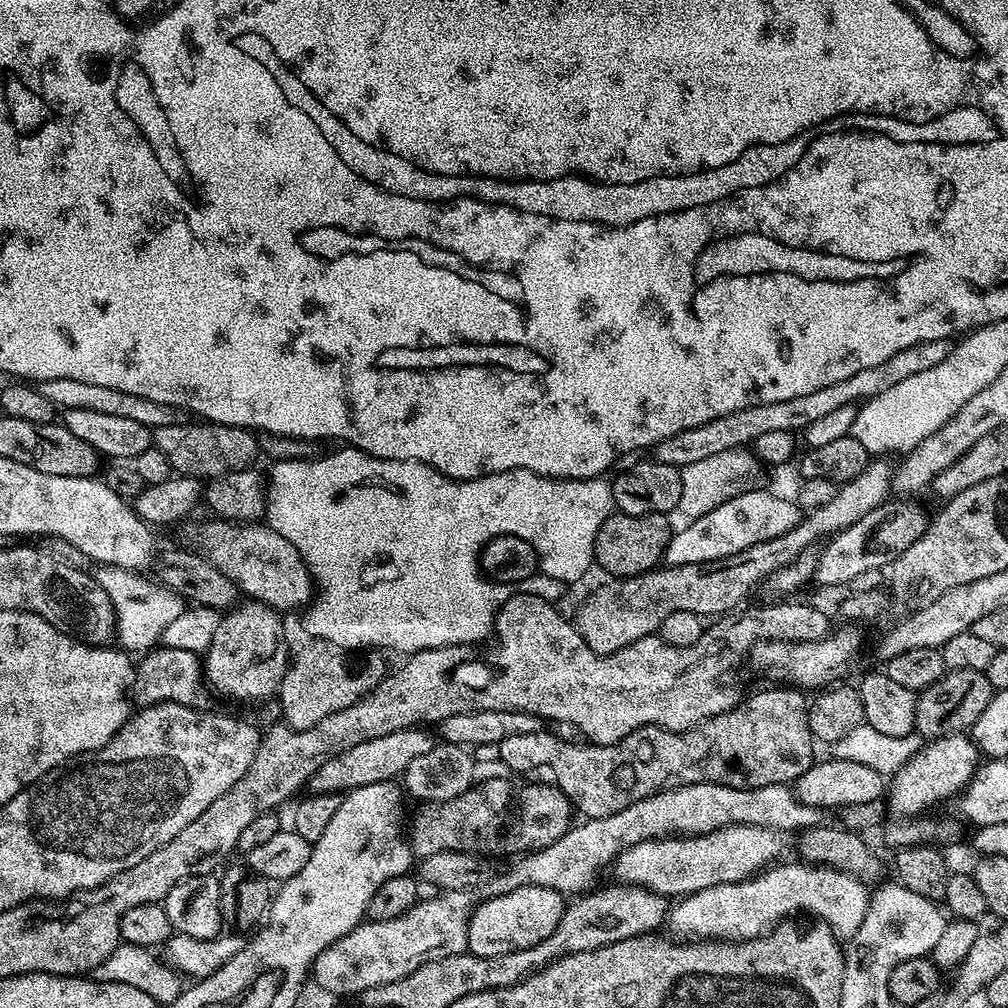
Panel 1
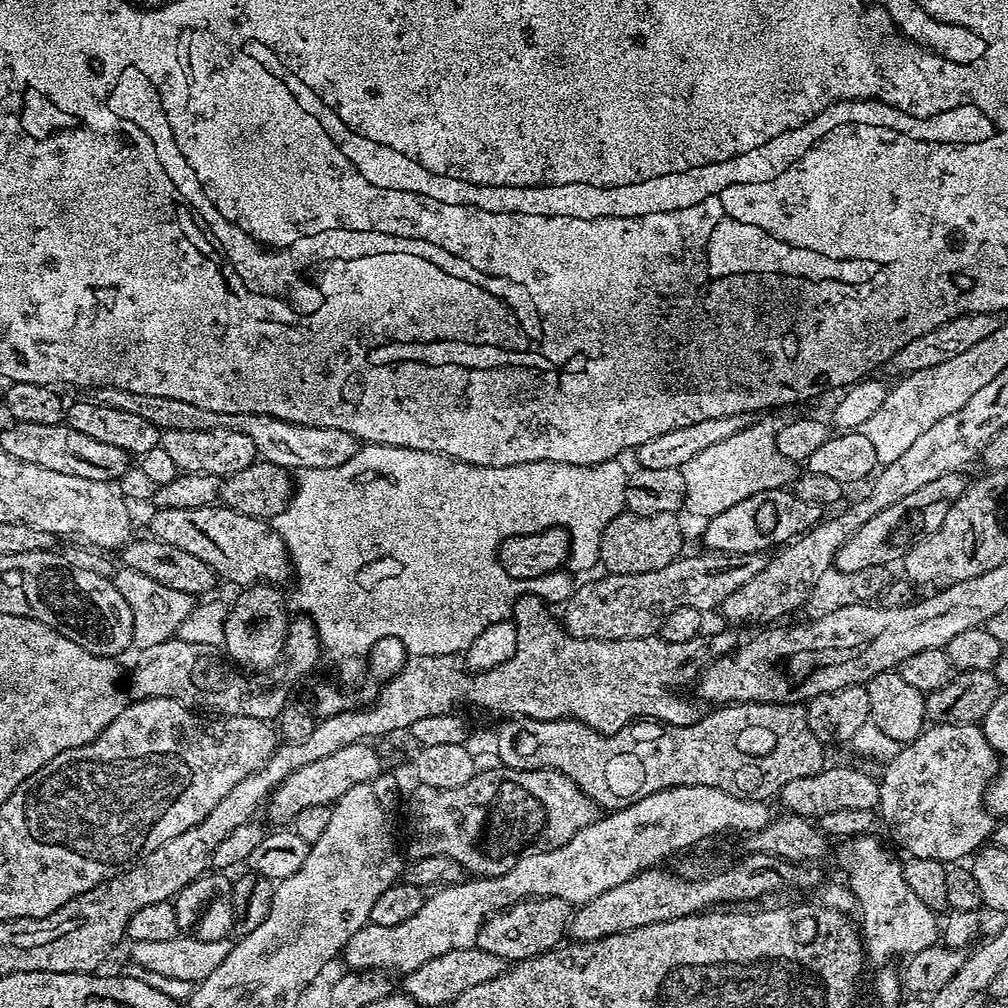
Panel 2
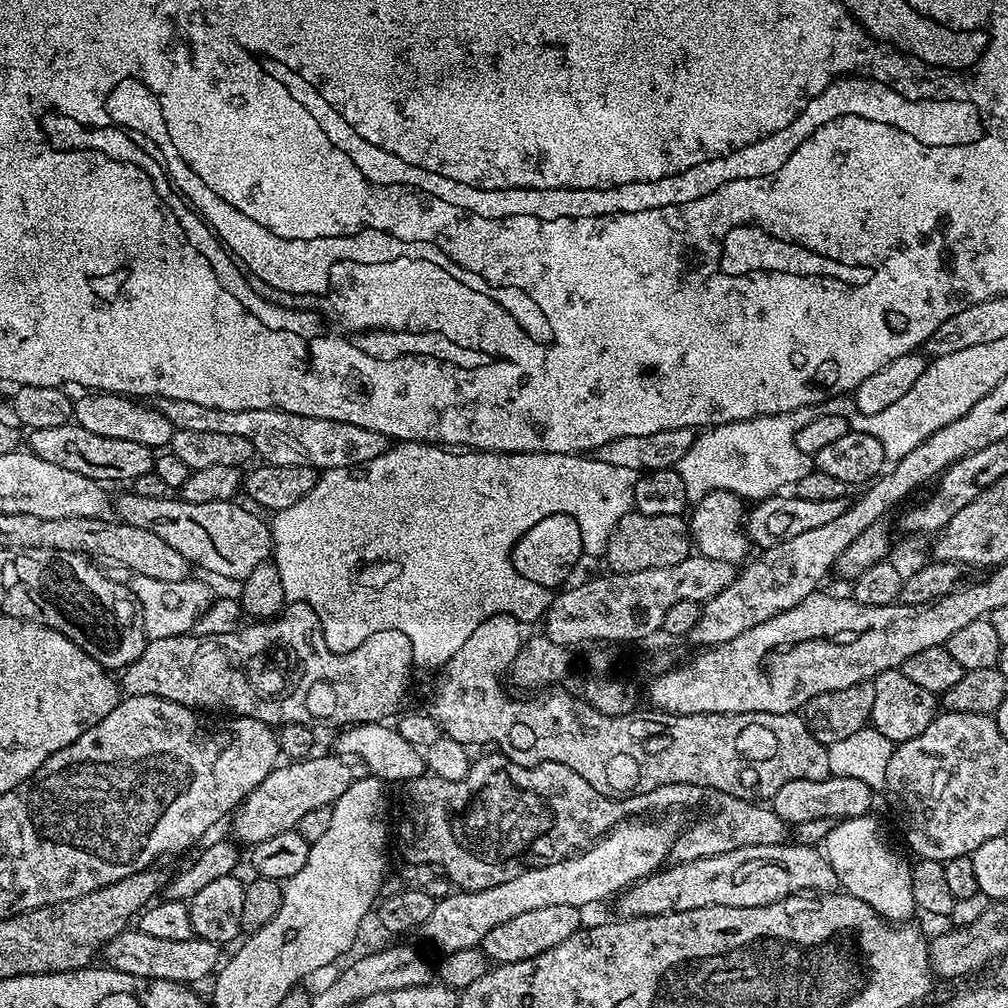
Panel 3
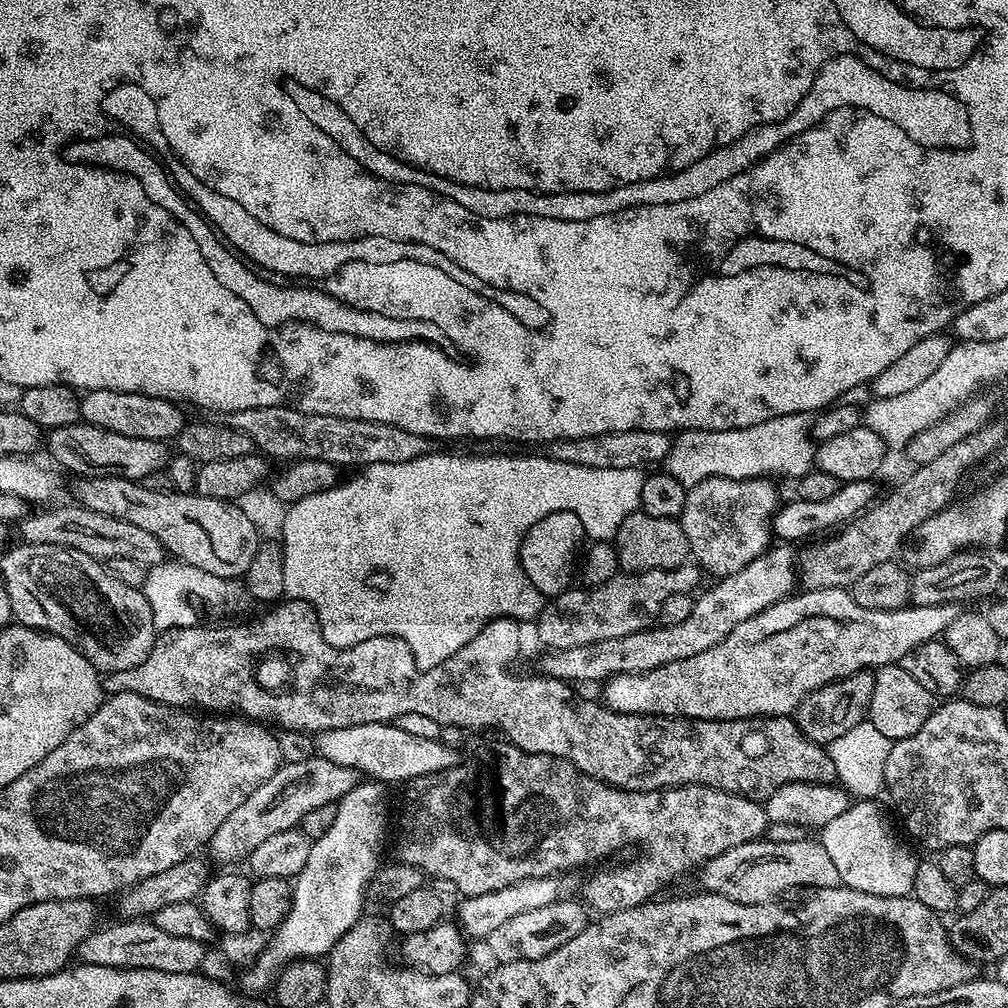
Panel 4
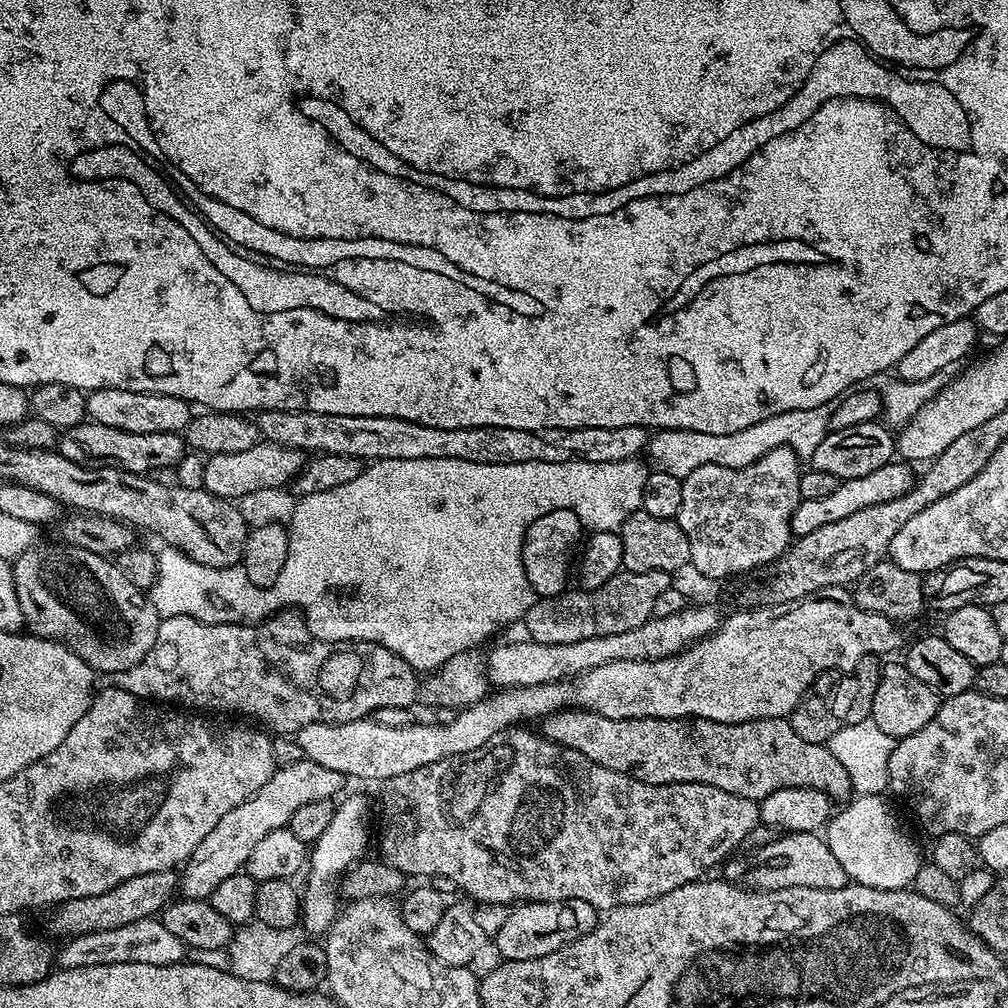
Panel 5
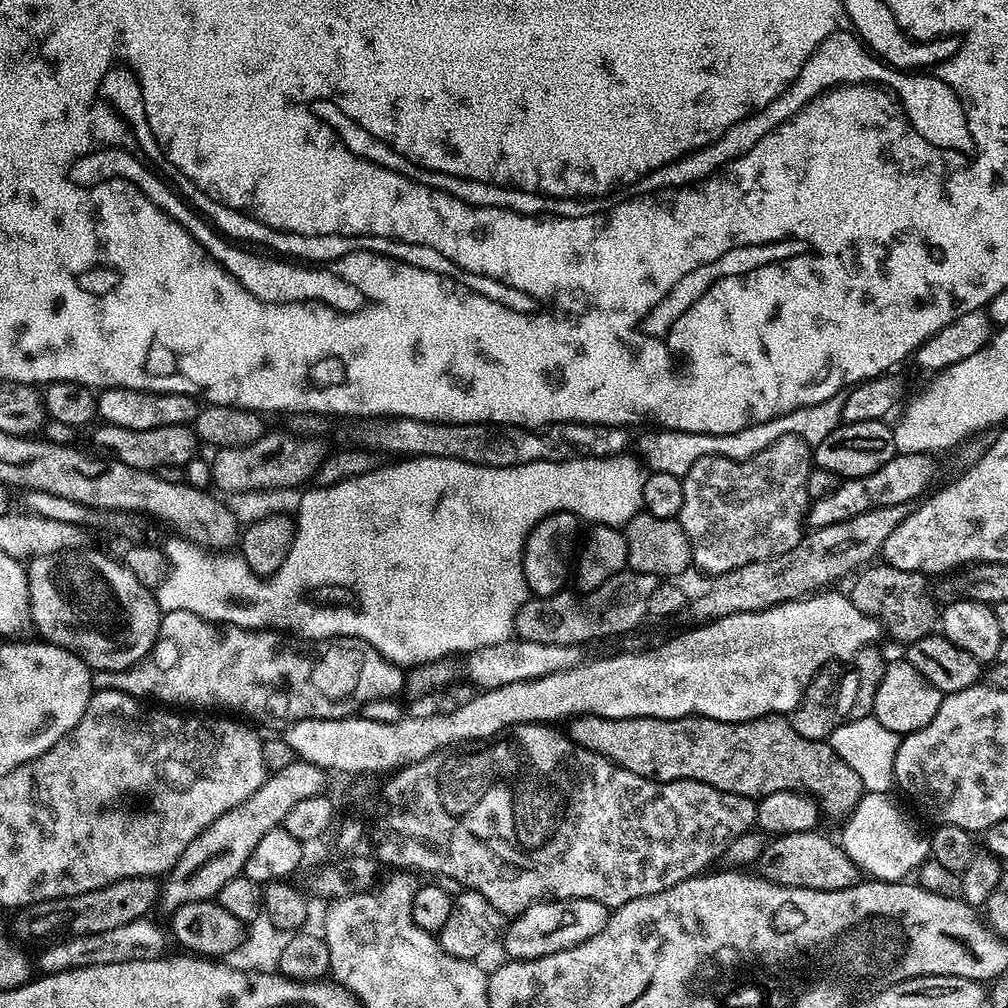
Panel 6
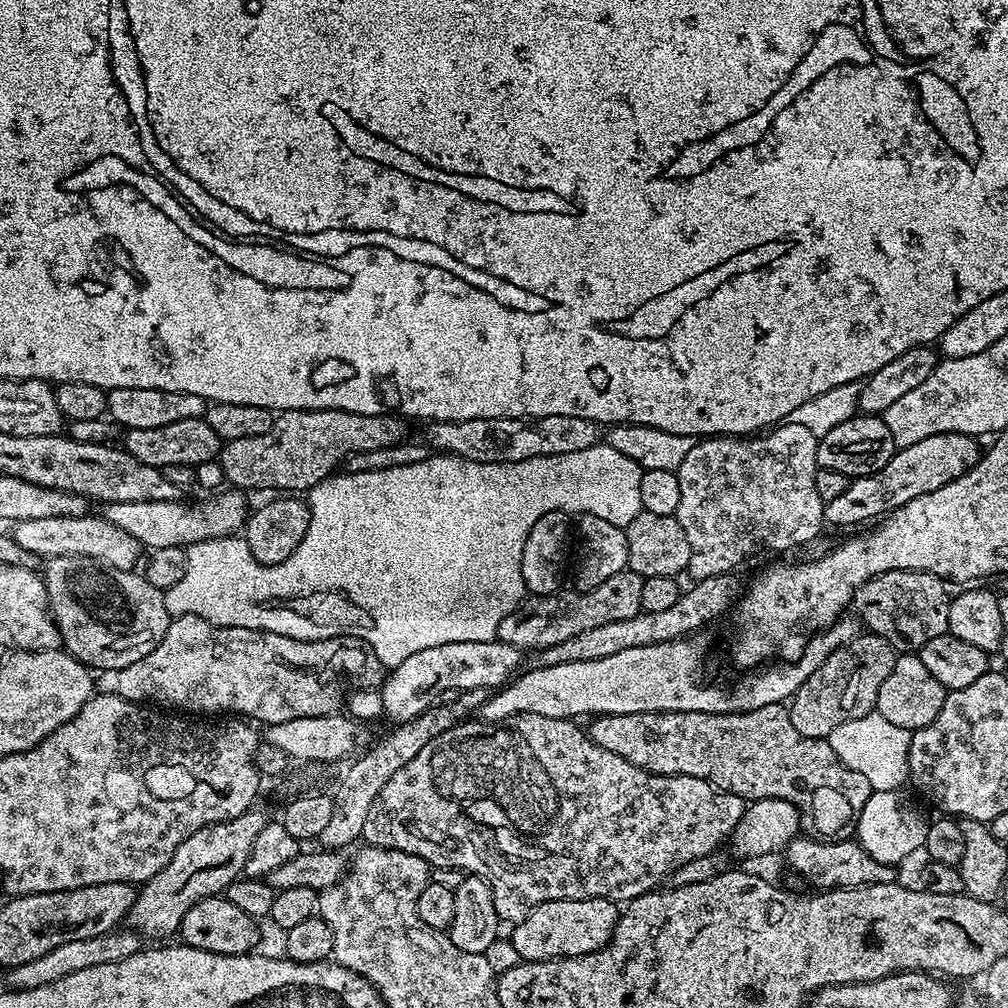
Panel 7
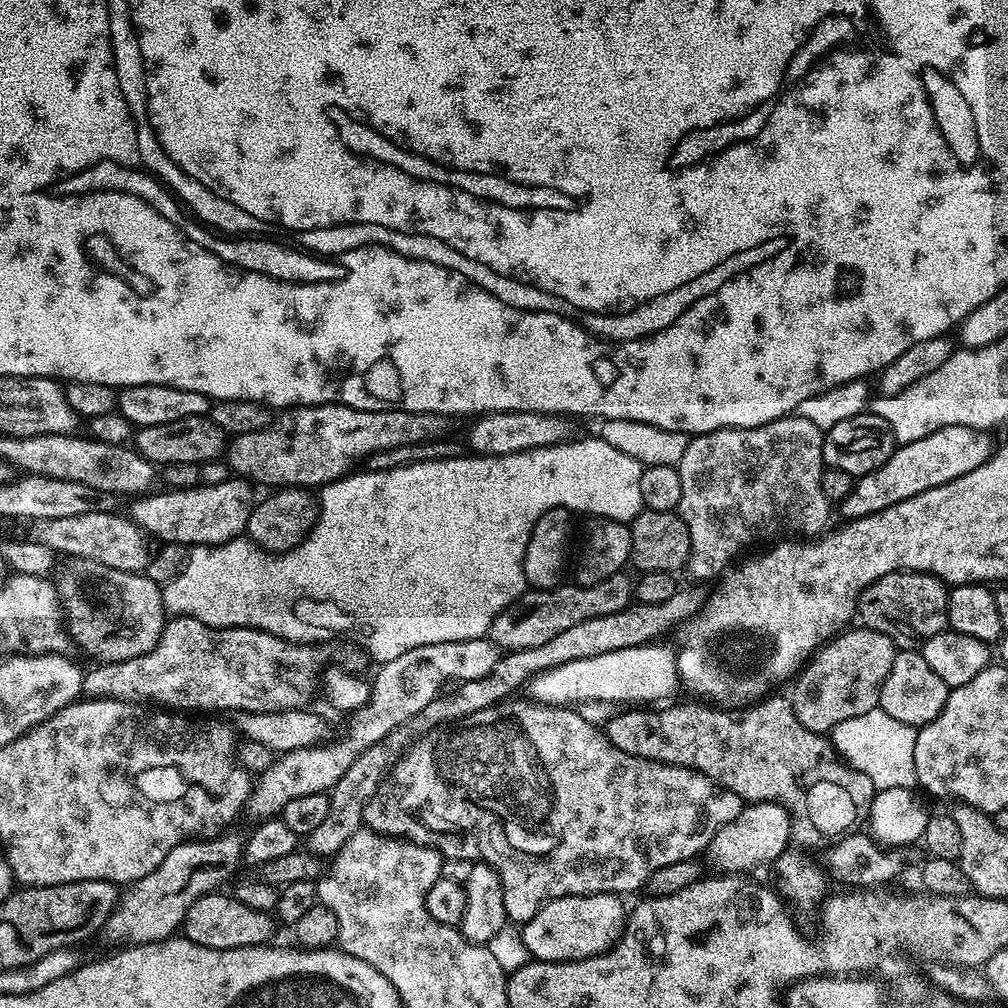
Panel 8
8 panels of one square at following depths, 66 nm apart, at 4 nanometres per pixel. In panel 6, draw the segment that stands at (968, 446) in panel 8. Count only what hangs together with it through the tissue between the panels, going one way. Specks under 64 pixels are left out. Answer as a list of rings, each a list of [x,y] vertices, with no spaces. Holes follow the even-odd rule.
[[[927,452],[897,454],[890,462],[886,462],[886,466],[874,470],[874,474],[845,479],[838,486],[838,490],[830,494],[830,498],[811,501],[806,517],[807,527],[813,529],[834,526],[834,522],[846,522],[850,518],[858,518],[858,514],[866,514],[875,508],[899,504],[911,505],[919,501],[929,491],[928,483],[936,472],[936,464],[932,458]]]

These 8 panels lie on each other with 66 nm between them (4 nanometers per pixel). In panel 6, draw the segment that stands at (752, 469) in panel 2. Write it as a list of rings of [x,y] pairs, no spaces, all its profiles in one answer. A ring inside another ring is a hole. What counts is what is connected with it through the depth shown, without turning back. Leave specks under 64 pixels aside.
[[[845,391],[839,392],[825,402],[814,406],[800,407],[788,415],[780,415],[778,418],[767,420],[764,423],[751,424],[734,434],[694,434],[690,431],[670,431],[657,428],[646,430],[643,431],[646,433],[639,438],[635,451],[640,462],[649,471],[674,474],[682,478],[689,472],[690,466],[700,457],[718,455],[729,457],[732,460],[748,460],[784,436],[802,436],[809,446],[815,446],[840,426],[843,421],[842,409],[845,406],[846,396]]]

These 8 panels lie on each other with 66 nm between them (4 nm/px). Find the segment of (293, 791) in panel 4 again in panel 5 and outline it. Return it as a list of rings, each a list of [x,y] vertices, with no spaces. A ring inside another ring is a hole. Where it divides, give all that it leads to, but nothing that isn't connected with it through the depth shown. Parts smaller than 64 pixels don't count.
[[[302,759],[294,762],[294,766],[277,767],[266,786],[246,798],[246,802],[234,806],[234,810],[223,816],[218,826],[214,826],[214,830],[210,830],[210,834],[198,842],[192,856],[183,865],[184,873],[179,873],[179,895],[186,900],[208,900],[222,881],[247,865],[255,844],[261,838],[266,838],[266,834],[279,828],[287,828],[290,818],[294,818],[302,806],[339,797],[343,784],[346,784],[346,778],[338,774],[338,770],[318,766],[318,762],[313,760]]]

